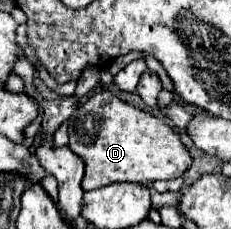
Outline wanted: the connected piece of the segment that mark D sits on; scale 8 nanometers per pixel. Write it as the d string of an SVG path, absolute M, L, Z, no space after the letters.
M107 89L91 95L69 117L69 149L85 161L85 177L83 177L85 191L99 189L103 185L111 185L117 181L151 183L157 179L173 179L173 177L183 175L185 169L191 165L191 155L179 141L179 135L157 113L155 115L145 113L145 111L117 99Z

